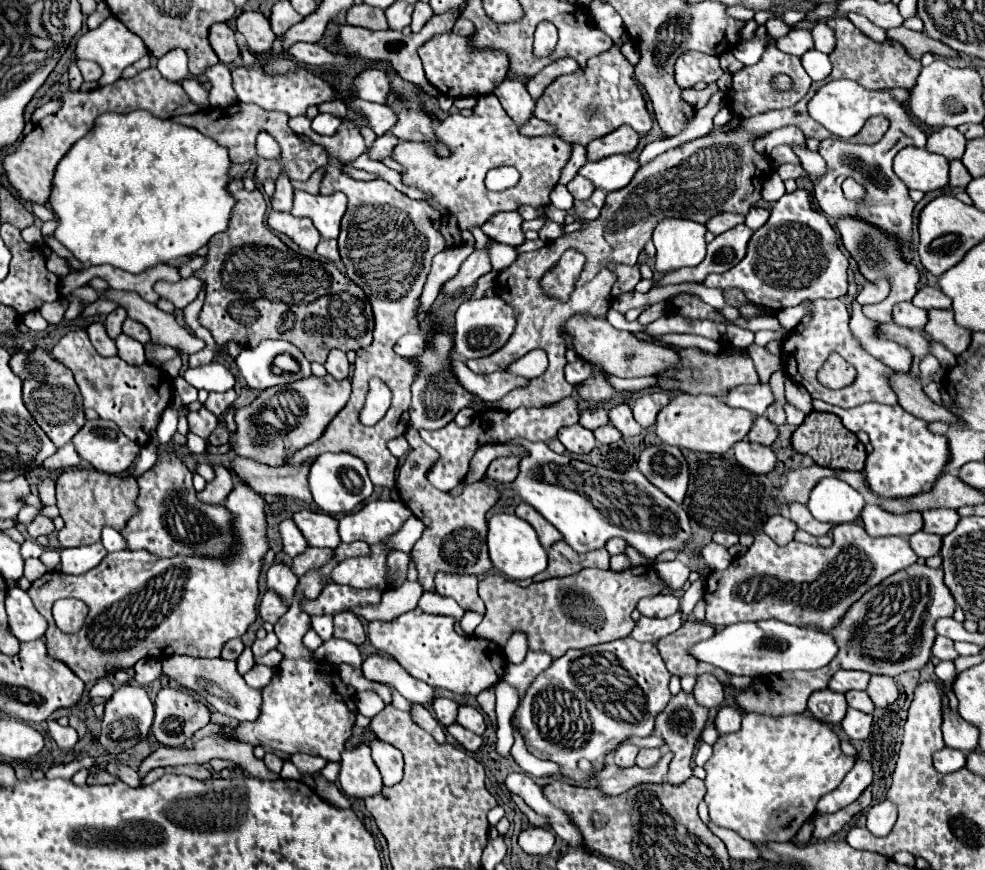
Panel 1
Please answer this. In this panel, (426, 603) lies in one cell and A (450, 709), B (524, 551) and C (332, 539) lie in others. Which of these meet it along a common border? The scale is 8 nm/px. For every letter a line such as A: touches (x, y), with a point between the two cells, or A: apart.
A: apart
B: apart
C: apart

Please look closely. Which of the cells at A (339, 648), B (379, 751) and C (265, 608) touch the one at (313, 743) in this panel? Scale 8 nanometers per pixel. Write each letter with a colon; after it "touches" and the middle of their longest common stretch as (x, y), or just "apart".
A: touches (313, 658)
B: apart
C: touches (281, 616)

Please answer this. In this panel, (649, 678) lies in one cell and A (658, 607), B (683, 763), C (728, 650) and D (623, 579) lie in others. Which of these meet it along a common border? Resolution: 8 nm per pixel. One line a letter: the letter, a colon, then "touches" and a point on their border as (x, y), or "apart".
A: apart
B: touches (658, 714)
C: apart
D: touches (591, 645)

